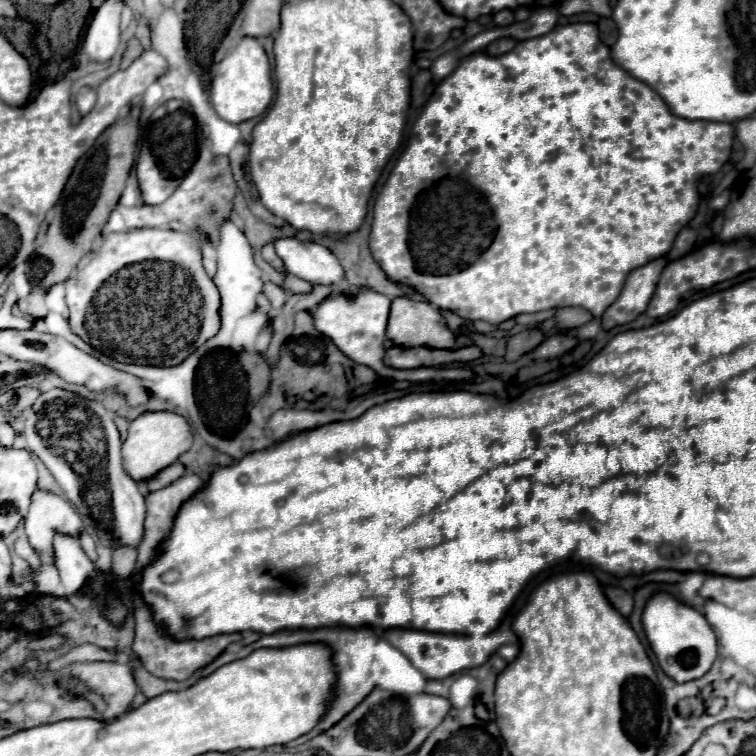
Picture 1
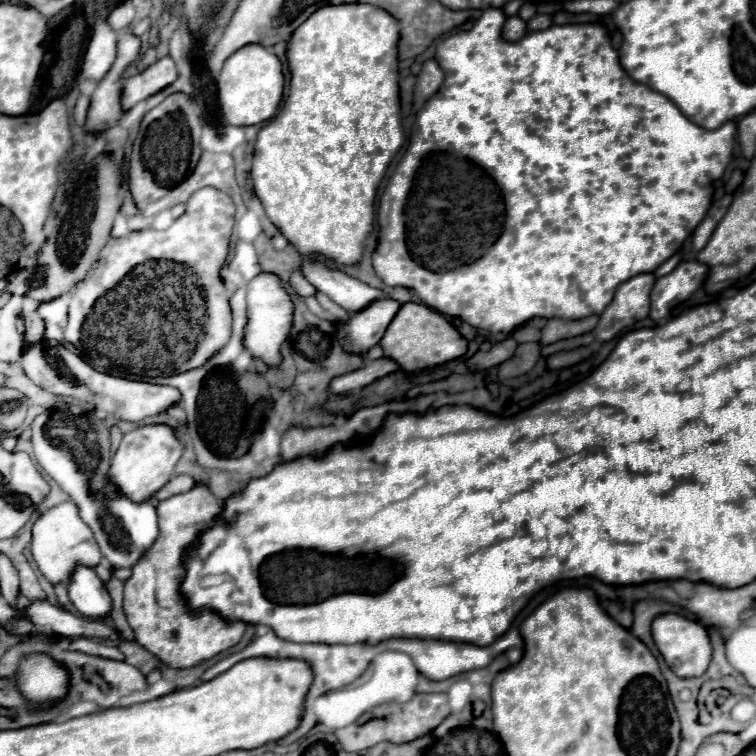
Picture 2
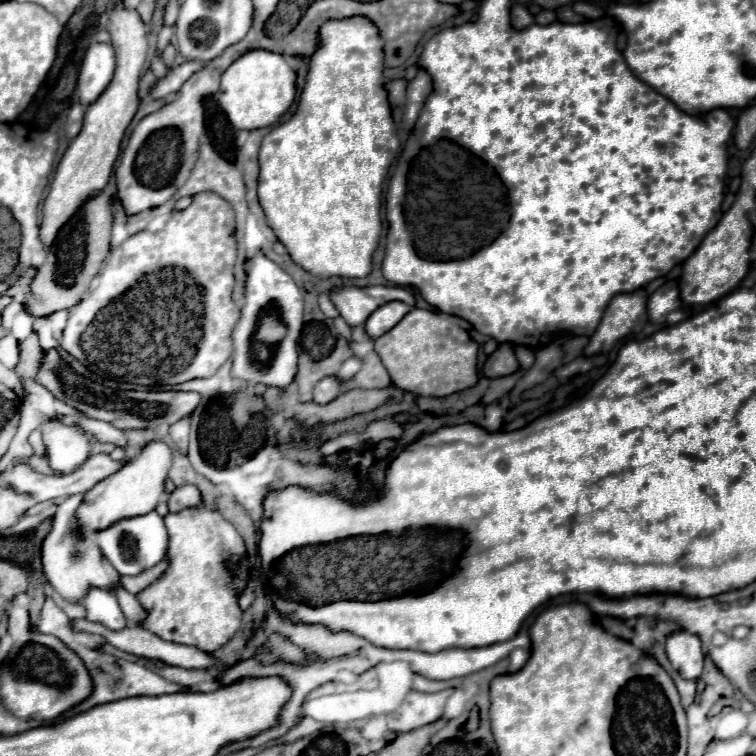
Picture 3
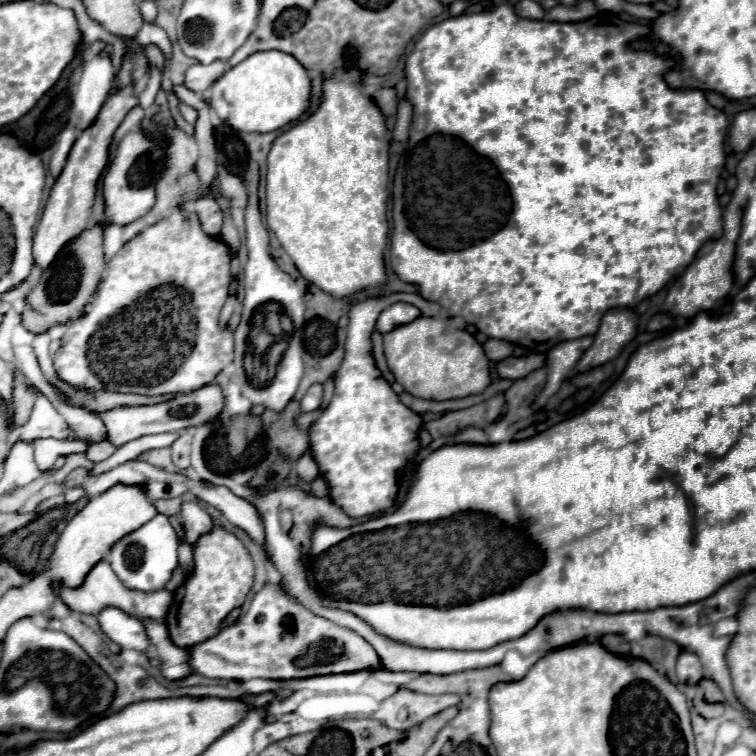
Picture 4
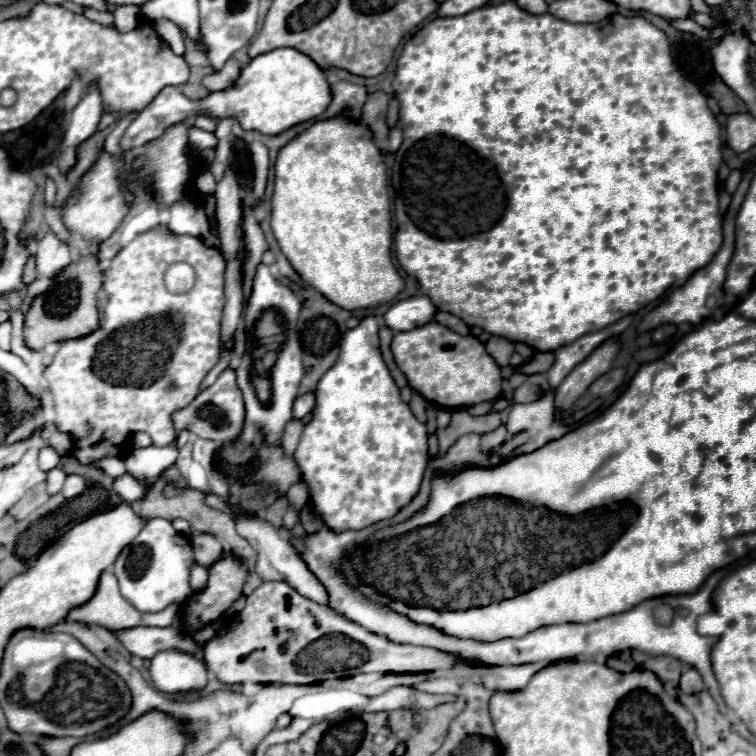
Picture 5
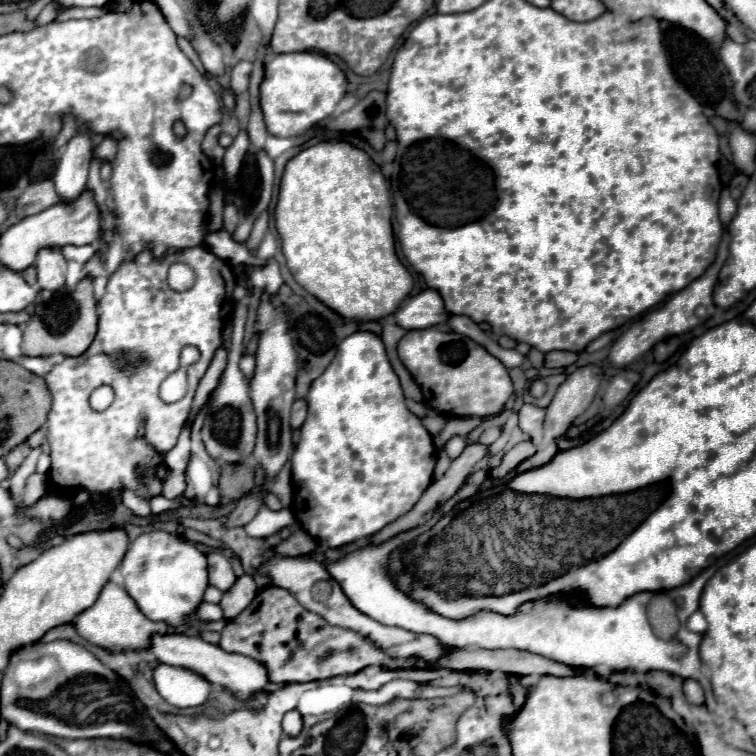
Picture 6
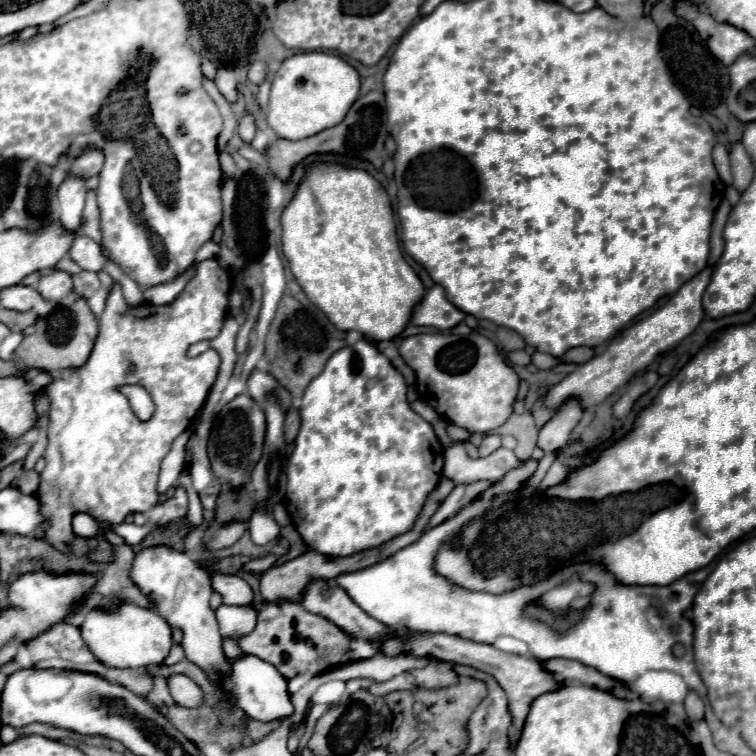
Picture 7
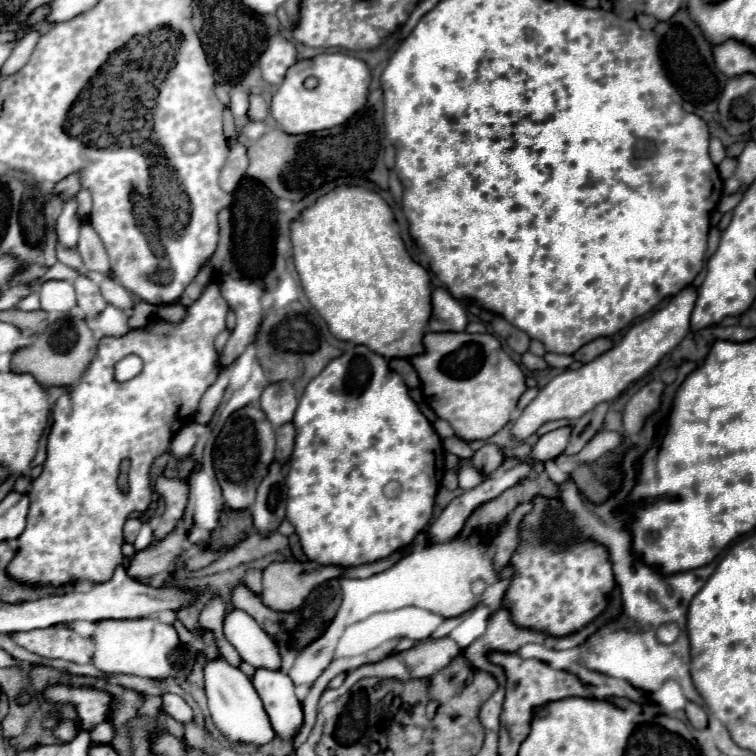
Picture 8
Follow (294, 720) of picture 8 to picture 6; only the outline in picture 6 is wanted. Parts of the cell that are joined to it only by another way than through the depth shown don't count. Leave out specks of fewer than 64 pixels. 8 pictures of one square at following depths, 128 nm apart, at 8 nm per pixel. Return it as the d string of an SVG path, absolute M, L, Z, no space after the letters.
M156 634L156 636L152 636L152 644L150 644L148 652L152 652L164 664L180 666L180 668L186 668L186 670L200 674L210 684L228 690L234 698L238 698L242 702L252 700L270 682L268 670L264 668L264 664L260 664L260 662L256 662L256 660L244 656L244 654L224 652L220 646L204 642L200 636L184 636L184 634L160 636L160 634Z

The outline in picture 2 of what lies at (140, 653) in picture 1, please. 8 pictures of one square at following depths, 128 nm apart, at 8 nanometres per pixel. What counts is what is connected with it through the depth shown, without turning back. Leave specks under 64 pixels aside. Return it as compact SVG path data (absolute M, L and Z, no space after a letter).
M196 484L186 494L162 500L156 510L160 536L152 550L138 560L130 580L124 584L124 614L138 644L172 668L190 668L236 646L246 628L242 620L230 622L212 610L192 612L186 596L180 592L184 580L184 552L196 542L196 536L200 536L204 528L210 528L222 516L224 508L204 484Z

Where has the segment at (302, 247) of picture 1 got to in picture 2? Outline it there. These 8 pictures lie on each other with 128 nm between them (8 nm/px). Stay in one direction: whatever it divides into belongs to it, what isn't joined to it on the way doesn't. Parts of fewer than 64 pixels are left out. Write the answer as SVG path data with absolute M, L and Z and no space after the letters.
M306 262L302 266L302 274L330 300L340 304L348 312L360 312L368 304L372 304L378 298L384 298L386 294L378 288L372 288L340 270L326 268L324 264L310 264Z

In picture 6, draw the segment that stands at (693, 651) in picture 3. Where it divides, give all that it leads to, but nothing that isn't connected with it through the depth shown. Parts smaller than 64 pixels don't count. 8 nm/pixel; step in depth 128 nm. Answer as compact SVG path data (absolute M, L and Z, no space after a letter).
M684 680L684 696L690 704L704 704L704 692L702 692L702 686L696 682L696 680Z

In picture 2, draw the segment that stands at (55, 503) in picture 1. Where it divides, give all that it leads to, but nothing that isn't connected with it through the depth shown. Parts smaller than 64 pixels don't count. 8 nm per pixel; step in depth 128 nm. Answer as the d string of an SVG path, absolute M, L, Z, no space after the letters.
M72 500L62 502L58 506L42 512L40 518L34 522L32 556L34 556L40 572L52 584L66 584L72 578L76 564L94 568L102 560L102 552L92 536L92 530L84 524L84 520L80 520L78 508L76 508L76 504L72 504Z

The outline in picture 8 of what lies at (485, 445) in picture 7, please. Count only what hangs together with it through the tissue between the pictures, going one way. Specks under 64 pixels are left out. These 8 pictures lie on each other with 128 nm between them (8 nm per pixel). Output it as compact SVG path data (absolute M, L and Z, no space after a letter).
M486 444L472 456L472 464L486 476L494 474L502 466L502 462L504 462L504 454L498 450L496 444Z

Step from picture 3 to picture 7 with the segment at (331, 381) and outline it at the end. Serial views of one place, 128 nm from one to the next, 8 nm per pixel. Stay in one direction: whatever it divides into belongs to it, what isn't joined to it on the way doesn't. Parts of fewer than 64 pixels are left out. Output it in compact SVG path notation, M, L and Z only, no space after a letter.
M292 408L284 420L284 438L288 444L294 442L298 430L300 430L300 414L298 414L298 408Z

